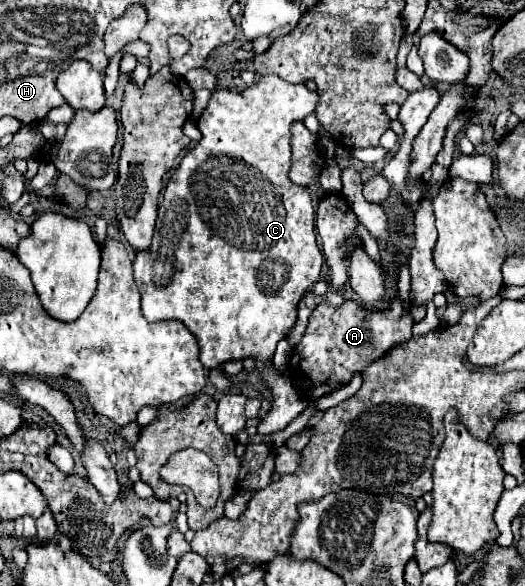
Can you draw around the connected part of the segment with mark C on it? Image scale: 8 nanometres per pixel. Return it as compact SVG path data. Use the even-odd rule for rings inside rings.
M277 75L259 77L259 81L255 85L251 85L249 89L245 89L243 93L233 93L233 91L223 91L223 89L213 91L213 97L211 97L207 109L203 111L203 115L197 121L197 127L203 133L203 139L183 157L181 165L175 169L173 177L169 179L163 201L159 205L159 217L157 217L157 223L155 223L155 233L153 233L151 247L145 249L145 251L139 251L135 255L135 261L133 261L135 281L137 281L137 287L141 291L141 311L147 317L147 321L161 321L161 319L179 319L179 321L183 321L189 327L189 331L195 333L195 337L199 341L201 363L207 369L215 369L217 365L221 365L225 361L231 361L231 359L245 359L245 357L255 357L257 359L255 365L259 367L261 375L265 377L267 385L273 391L273 409L267 413L267 417L263 417L261 425L257 427L257 431L261 435L271 435L271 433L283 431L307 407L307 399L299 391L299 387L295 387L289 377L283 377L283 375L277 375L275 371L271 371L267 367L267 359L273 357L277 343L283 337L287 337L289 329L293 327L293 323L297 319L297 303L305 295L305 291L309 291L313 287L313 283L319 281L319 273L321 273L321 265L323 265L323 255L321 255L321 251L315 243L315 233L313 233L315 211L313 211L313 205L311 205L311 195L305 187L299 187L289 179L289 169L291 169L291 125L295 121L303 121L307 115L311 115L317 107L317 101L319 101L317 91L311 91L305 85L291 85L283 79L279 79Z

